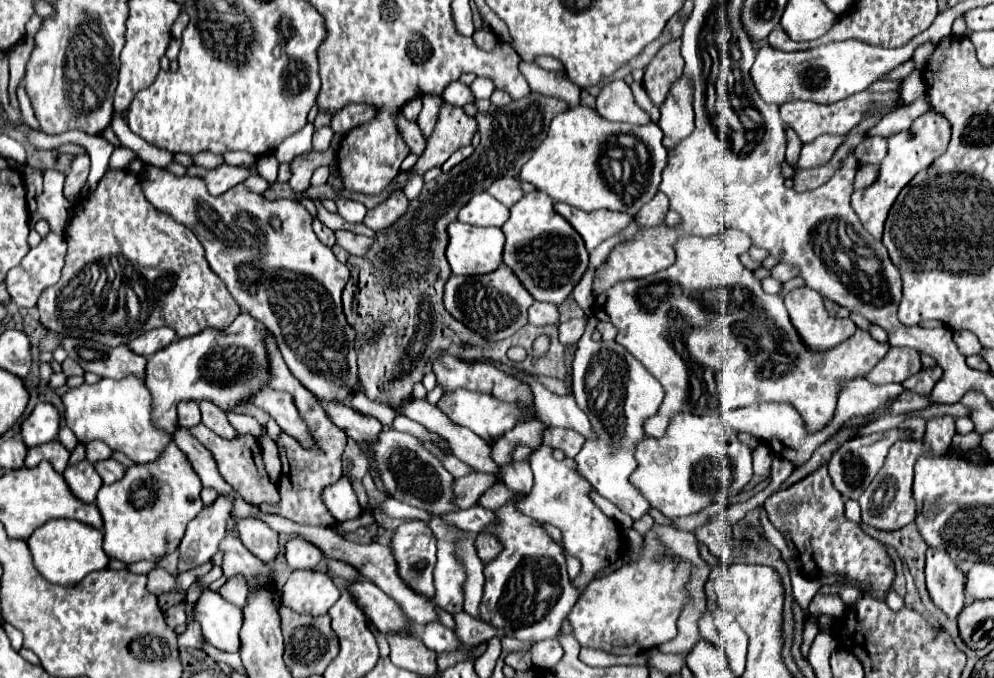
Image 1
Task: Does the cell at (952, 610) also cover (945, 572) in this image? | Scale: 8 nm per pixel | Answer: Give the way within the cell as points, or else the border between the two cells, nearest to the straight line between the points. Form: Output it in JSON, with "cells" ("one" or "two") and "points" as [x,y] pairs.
{"cells":"one","points":[[946,593]]}

